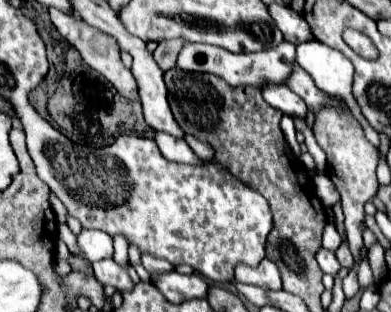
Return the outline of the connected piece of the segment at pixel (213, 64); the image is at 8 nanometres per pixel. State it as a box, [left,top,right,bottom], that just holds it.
[178,42,296,88]

